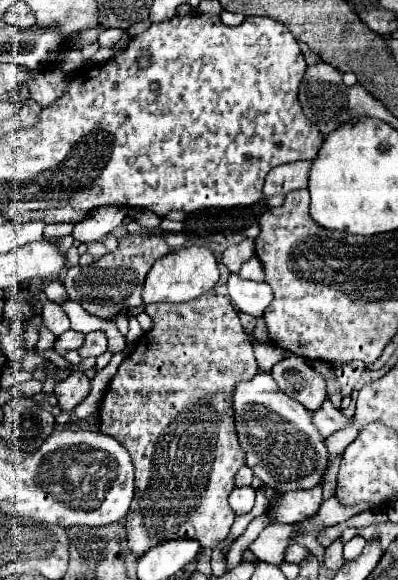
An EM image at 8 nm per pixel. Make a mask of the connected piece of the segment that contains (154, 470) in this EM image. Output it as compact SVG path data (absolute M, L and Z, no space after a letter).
M209 291L209 293L197 297L197 299L189 301L189 303L179 303L179 305L155 303L155 305L149 305L145 311L155 319L155 325L153 325L153 329L149 333L145 333L135 343L135 349L131 351L131 355L121 363L119 371L115 373L115 377L111 379L111 383L109 383L107 391L105 391L103 403L99 407L99 419L101 419L99 431L105 433L105 435L115 437L129 451L129 455L133 459L133 465L135 465L135 497L133 497L129 513L125 517L127 549L135 557L135 561L139 561L139 557L143 557L143 551L155 547L155 543L165 543L167 539L195 539L195 541L199 541L201 547L213 549L229 535L233 519L235 519L235 513L231 513L227 497L233 491L235 473L239 471L239 467L245 465L245 455L243 455L243 451L241 451L241 447L237 443L233 415L231 415L231 393L233 393L233 385L237 381L251 379L259 371L255 355L253 355L253 347L247 341L247 335L245 335L245 331L241 327L239 315L237 315L237 311L233 309L233 305L231 305L231 301L227 297L217 295L215 291Z

